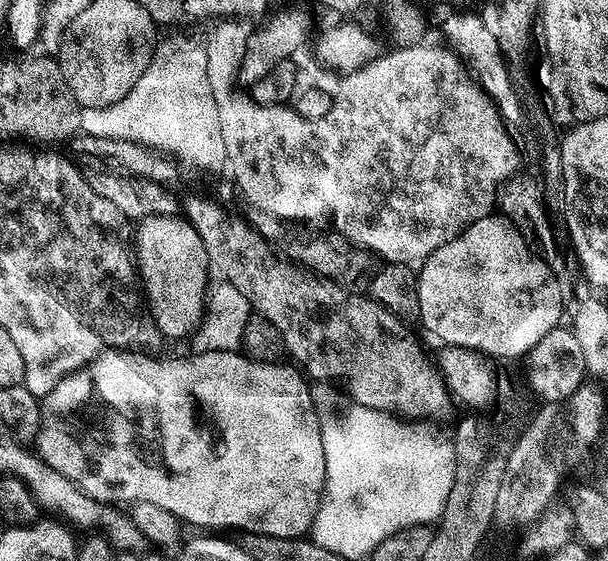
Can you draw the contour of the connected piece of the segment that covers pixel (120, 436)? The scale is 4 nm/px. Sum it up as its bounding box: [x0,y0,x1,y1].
[36,349,326,538]

